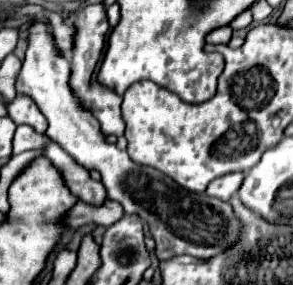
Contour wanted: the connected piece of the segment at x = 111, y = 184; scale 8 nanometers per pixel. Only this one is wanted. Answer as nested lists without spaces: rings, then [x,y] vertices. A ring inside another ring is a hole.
[[[34,21],[28,29],[28,49],[18,75],[16,91],[30,95],[44,117],[48,119],[48,137],[56,141],[66,153],[70,153],[76,163],[86,169],[98,169],[102,173],[102,183],[108,191],[108,199],[118,201],[124,213],[136,213],[146,219],[150,232],[154,235],[155,254],[160,261],[180,255],[190,255],[197,259],[210,259],[234,243],[240,233],[238,219],[230,211],[230,205],[208,197],[206,193],[190,193],[174,183],[170,177],[162,175],[158,169],[132,163],[126,151],[104,141],[98,121],[78,105],[74,93],[70,93],[70,63],[56,49],[50,25],[46,21]],[[192,235],[198,235],[194,243]]]

